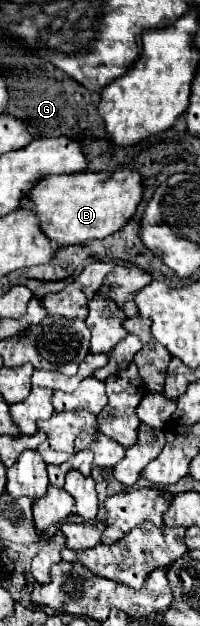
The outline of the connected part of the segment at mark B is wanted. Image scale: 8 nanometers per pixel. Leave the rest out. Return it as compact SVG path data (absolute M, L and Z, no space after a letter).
M133 170L55 174L39 180L23 198L21 208L33 212L39 218L41 230L51 242L57 242L57 246L71 246L105 238L121 230L135 214L141 192L141 176Z

